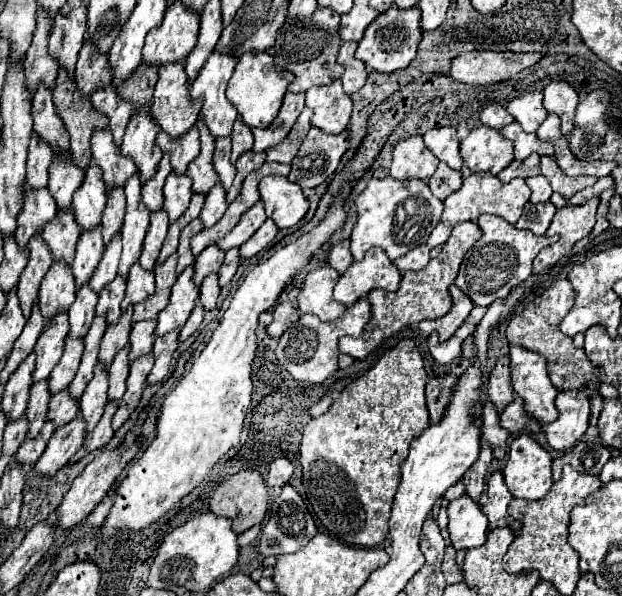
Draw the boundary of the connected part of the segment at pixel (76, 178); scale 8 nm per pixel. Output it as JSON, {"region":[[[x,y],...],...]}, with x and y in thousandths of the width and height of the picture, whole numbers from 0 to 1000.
{"region":[[[87,250],[87,270],[84,270],[84,287],[77,300],[77,317],[80,327],[87,331],[93,351],[109,354],[116,344],[116,327],[125,320],[125,314],[135,304],[135,290],[125,280],[116,280],[113,267],[100,270],[93,263],[93,253]]]}

